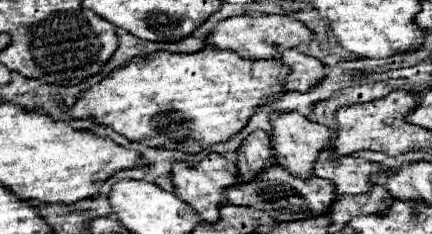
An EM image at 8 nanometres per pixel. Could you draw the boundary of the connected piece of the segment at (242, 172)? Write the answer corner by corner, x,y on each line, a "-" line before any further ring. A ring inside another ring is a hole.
256,130
252,132
242,146
236,152
236,166
238,166
238,176
254,178
254,174
266,166
274,164
274,152
270,150
270,140
268,132

